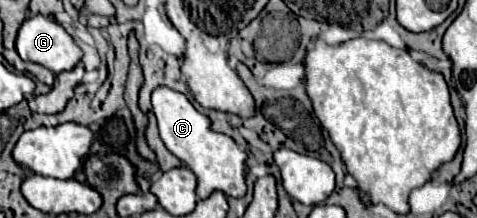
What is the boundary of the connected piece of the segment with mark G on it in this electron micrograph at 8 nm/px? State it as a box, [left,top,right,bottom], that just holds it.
[16,17,82,73]

